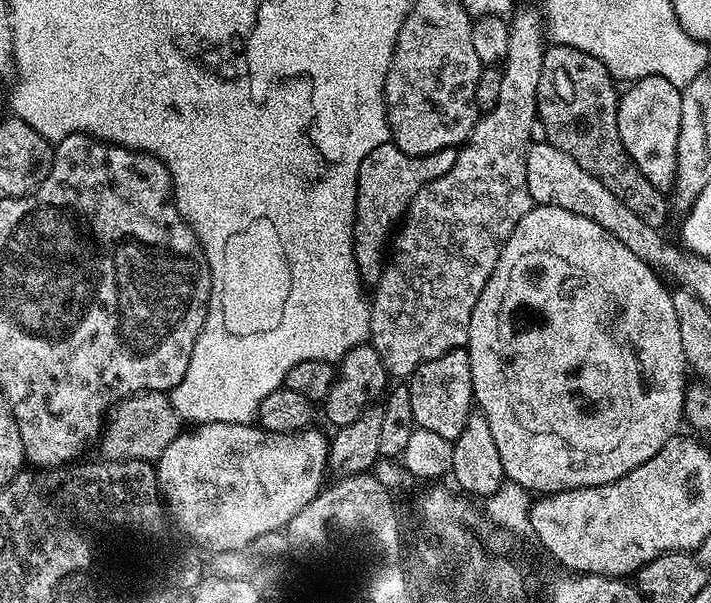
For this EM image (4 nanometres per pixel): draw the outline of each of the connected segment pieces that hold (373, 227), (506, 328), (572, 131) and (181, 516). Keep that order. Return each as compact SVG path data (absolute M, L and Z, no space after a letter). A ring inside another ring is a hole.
M389 142L370 150L370 154L362 158L356 183L356 217L352 227L352 241L360 279L365 285L374 286L379 282L394 229L401 223L418 190L422 190L430 182L446 174L450 166L454 166L456 153L456 148L443 148L434 154L411 156L398 150L396 144Z
M538 204L526 213L522 222L518 222L518 226L514 226L514 234L510 234L510 238L498 258L498 266L494 266L494 274L490 274L490 282L486 282L486 290L482 290L482 294L478 298L478 306L474 306L474 310L470 314L470 334L466 345L466 351L470 358L470 378L472 379L474 404L479 415L484 416L486 422L490 422L490 431L492 431L494 443L498 445L498 458L502 458L502 470L509 481L528 489L532 494L565 492L571 488L602 486L630 474L630 470L642 466L642 462L646 462L646 458L654 458L654 454L658 454L658 450L662 450L662 446L666 446L666 442L670 442L679 433L676 431L682 428L684 418L684 389L686 387L684 372L687 373L689 367L682 354L682 338L678 331L678 314L674 314L672 292L667 286L669 287L658 275L655 268L651 268L646 262L642 262L642 258L638 258L638 254L634 254L626 245L618 242L618 238L614 238L614 234L602 230L602 226L598 226L598 222L590 222L590 218L582 218L582 214L570 214L570 210L562 210L553 204Z
M565 44L545 47L542 78L538 78L536 114L539 127L544 128L547 143L570 154L582 170L594 174L614 194L618 194L650 226L665 227L670 213L670 200L665 192L653 186L646 174L634 166L634 158L626 154L622 138L618 138L618 106L620 92L606 66L598 58Z
M210 422L181 431L154 464L167 515L171 519L173 516L177 526L208 554L238 550L262 534L287 529L290 518L326 484L330 440L318 428L313 426L303 432L268 432L252 424Z

